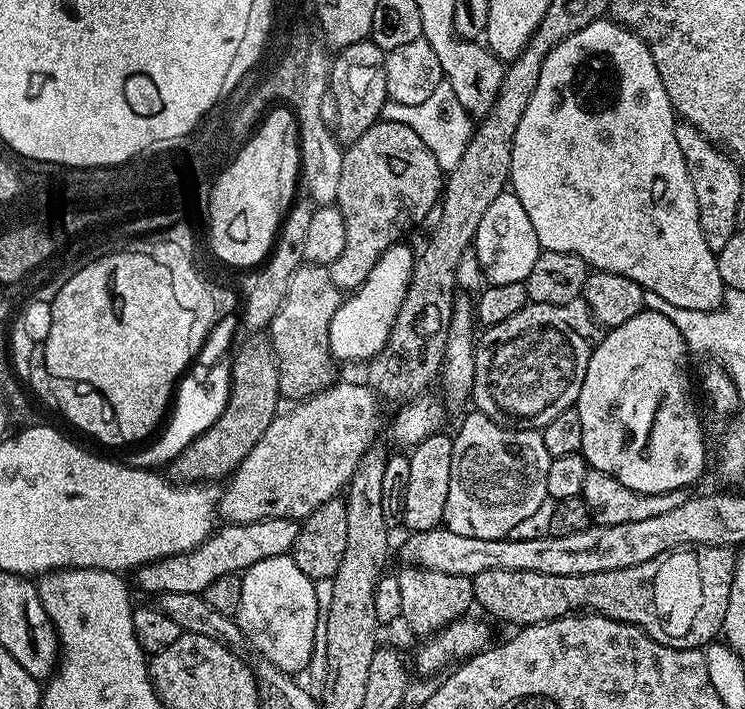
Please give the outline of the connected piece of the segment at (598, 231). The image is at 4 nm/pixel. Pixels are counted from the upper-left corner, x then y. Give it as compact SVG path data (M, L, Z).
M615 19L595 20L590 22L590 26L570 34L570 38L558 42L558 46L554 46L554 50L546 54L546 62L542 62L542 70L538 74L538 86L534 86L534 94L530 94L530 102L522 113L522 122L518 122L518 130L514 134L510 188L519 202L522 202L541 249L549 252L573 252L593 269L622 274L638 282L645 291L658 294L673 306L710 312L723 305L726 289L722 274L718 274L716 253L710 250L700 225L698 198L694 198L694 182L690 182L686 158L682 158L682 146L678 146L677 123L676 110L666 94L666 86L662 86L662 74L658 74L658 66L654 66L647 40L637 36L632 29L616 23Z

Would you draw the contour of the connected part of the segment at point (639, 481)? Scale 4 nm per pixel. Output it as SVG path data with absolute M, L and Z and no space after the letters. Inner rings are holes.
M652 311L634 314L634 318L622 322L622 326L607 329L599 337L574 405L578 418L582 418L580 452L589 469L610 474L618 478L622 486L630 486L630 490L642 494L691 489L691 484L704 472L704 428L692 401L688 358L687 342L674 322Z

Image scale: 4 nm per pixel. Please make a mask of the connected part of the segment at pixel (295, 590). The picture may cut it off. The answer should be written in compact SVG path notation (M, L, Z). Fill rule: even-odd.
M291 555L266 558L245 568L240 576L242 602L238 623L245 641L253 644L278 670L300 674L308 667L314 650L314 628L318 623L318 600L314 581L295 565Z

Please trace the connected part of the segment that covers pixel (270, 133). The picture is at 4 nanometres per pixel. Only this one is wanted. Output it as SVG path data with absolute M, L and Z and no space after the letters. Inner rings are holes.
M276 106L263 117L257 127L254 138L246 142L242 154L231 157L220 168L218 175L211 181L211 191L207 193L208 202L208 244L212 252L224 264L233 264L236 268L255 269L264 263L272 245L276 242L276 233L294 203L298 192L300 174L300 129L296 122L296 113L288 106Z

